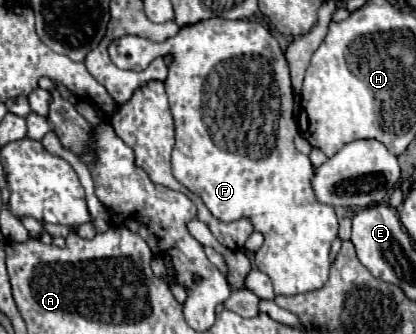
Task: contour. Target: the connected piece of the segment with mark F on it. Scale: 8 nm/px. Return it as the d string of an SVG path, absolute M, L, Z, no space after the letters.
M209 18L203 22L195 22L195 26L183 26L175 36L163 40L163 42L153 42L147 38L139 36L121 36L111 42L109 46L109 56L119 66L125 70L145 70L151 60L157 54L171 54L173 62L169 66L169 76L165 80L165 90L169 98L169 108L173 114L173 124L175 124L175 148L173 148L173 176L193 194L197 194L205 206L211 210L211 214L223 222L231 222L231 216L249 216L255 230L259 230L265 236L263 246L257 250L255 264L261 272L265 272L275 288L275 294L281 296L295 296L303 292L313 292L319 290L327 278L329 278L329 246L337 238L337 216L331 206L323 206L321 202L315 202L315 192L311 186L311 178L315 174L309 158L305 154L299 154L293 146L293 138L297 134L297 126L293 122L293 92L291 92L291 80L289 80L289 66L285 60L285 54L277 42L277 38L261 24L261 22L249 22L249 20L225 20L225 18Z

